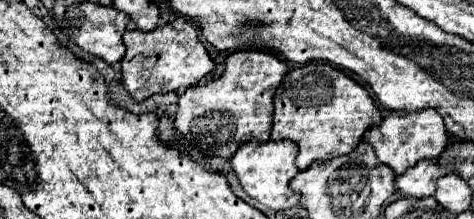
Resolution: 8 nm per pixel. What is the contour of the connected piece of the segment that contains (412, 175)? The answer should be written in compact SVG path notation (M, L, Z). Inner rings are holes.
M437 159L419 161L407 173L395 177L395 187L403 197L431 197L435 193L435 183L443 175L443 169L437 165Z

